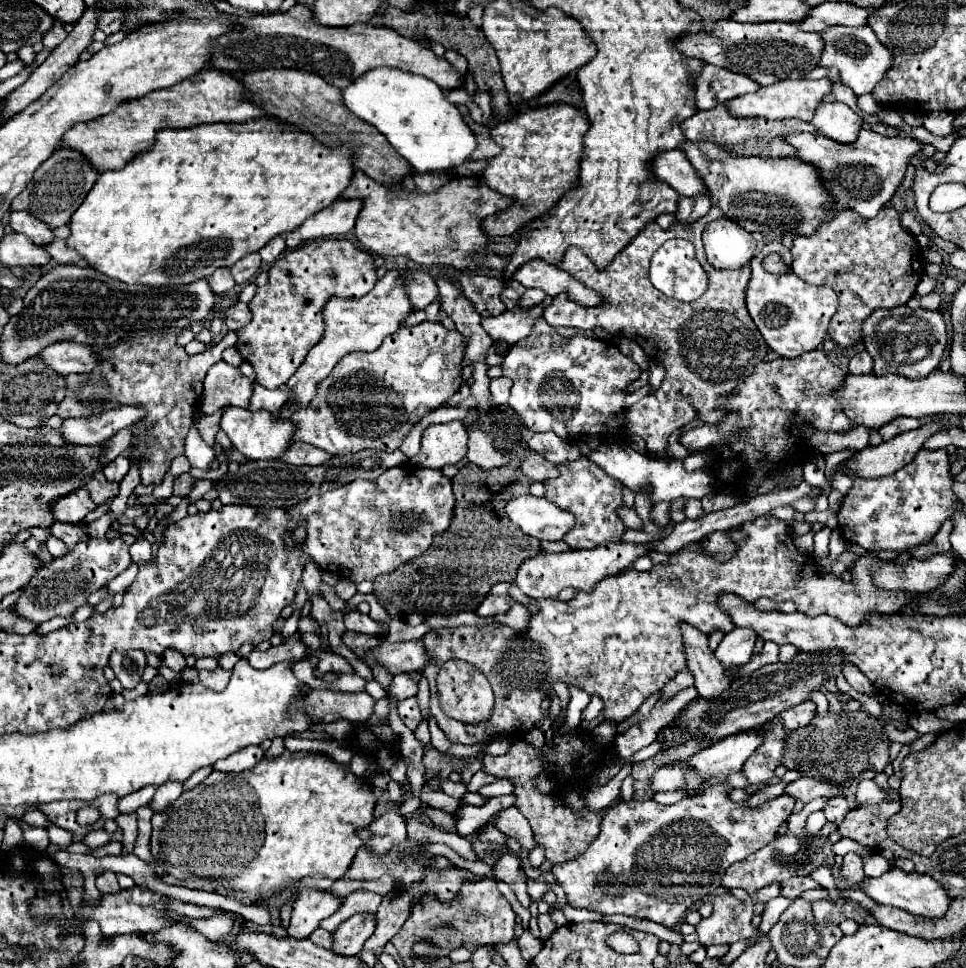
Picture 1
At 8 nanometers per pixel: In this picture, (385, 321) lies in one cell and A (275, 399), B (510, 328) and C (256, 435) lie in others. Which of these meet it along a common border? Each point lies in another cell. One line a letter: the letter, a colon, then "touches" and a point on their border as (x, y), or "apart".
A: touches (289, 405)
B: apart
C: touches (280, 418)

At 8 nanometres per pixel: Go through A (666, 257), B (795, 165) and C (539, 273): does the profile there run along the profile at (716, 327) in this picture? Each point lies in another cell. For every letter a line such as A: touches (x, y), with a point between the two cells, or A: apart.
A: touches (659, 289)
B: touches (720, 208)
C: touches (584, 285)

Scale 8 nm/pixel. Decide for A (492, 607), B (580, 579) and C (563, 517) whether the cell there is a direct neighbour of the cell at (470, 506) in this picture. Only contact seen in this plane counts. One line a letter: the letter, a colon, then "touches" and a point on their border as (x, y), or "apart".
A: touches (490, 590)
B: touches (524, 561)
C: touches (513, 523)

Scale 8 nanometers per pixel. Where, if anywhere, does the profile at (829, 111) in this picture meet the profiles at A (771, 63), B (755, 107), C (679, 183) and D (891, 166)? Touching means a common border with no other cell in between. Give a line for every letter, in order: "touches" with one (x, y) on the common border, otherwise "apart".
A: apart
B: touches (816, 110)
C: apart
D: touches (839, 141)

